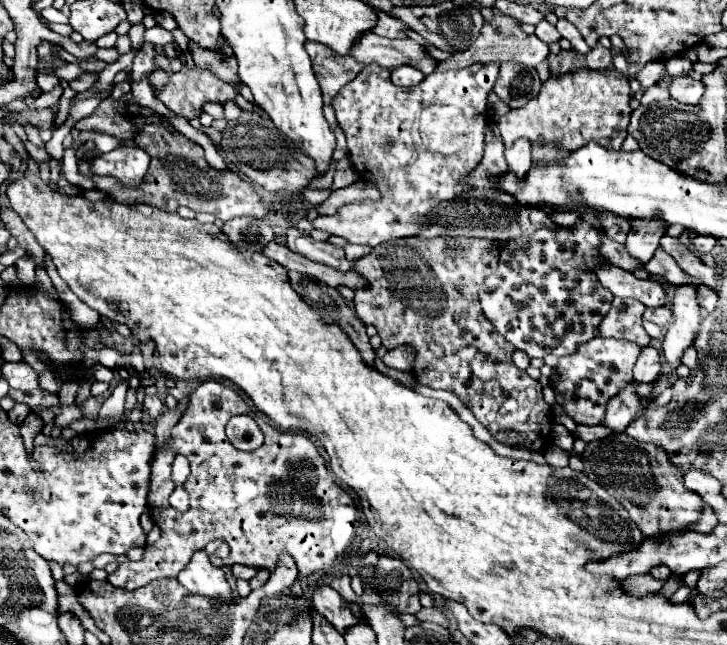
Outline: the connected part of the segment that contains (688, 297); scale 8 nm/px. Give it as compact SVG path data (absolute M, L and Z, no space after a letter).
M680 286L676 288L674 300L670 302L674 324L668 328L664 338L664 358L666 364L678 366L684 350L694 342L694 336L700 328L700 306L696 302L696 286Z

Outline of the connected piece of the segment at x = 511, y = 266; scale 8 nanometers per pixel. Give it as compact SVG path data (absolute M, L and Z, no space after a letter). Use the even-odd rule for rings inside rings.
M578 220L570 230L576 234L541 228L531 238L516 238L520 248L512 244L512 252L502 252L496 272L480 288L480 304L488 320L500 336L530 358L548 354L560 358L576 352L580 344L596 336L600 320L604 320L614 300L612 292L604 292L596 276L580 272L582 262L600 260L596 256L600 232L586 220Z

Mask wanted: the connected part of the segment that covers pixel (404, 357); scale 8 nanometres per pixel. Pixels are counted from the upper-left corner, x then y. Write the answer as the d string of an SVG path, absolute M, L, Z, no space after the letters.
M400 346L400 348L388 350L386 356L382 358L382 362L388 368L396 368L396 370L410 372L412 370L412 364L414 364L414 352L410 348L406 348L406 346Z

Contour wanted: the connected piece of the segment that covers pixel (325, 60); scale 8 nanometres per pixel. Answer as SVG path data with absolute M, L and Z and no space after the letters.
M306 40L304 46L306 46L308 56L312 58L312 68L320 82L324 104L330 104L332 98L336 96L336 92L346 82L354 80L358 76L358 72L364 68L364 64L360 64L358 60L352 60L352 56L340 56L340 54L324 48L324 44Z

